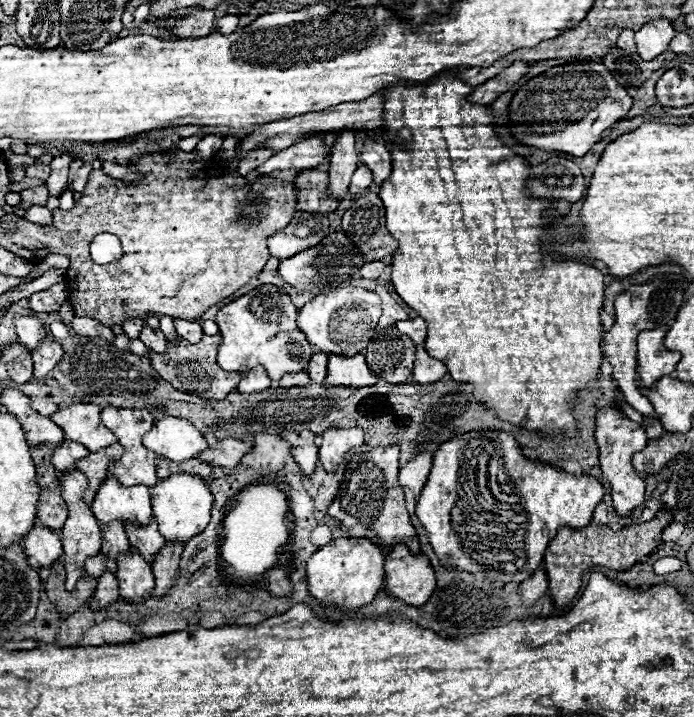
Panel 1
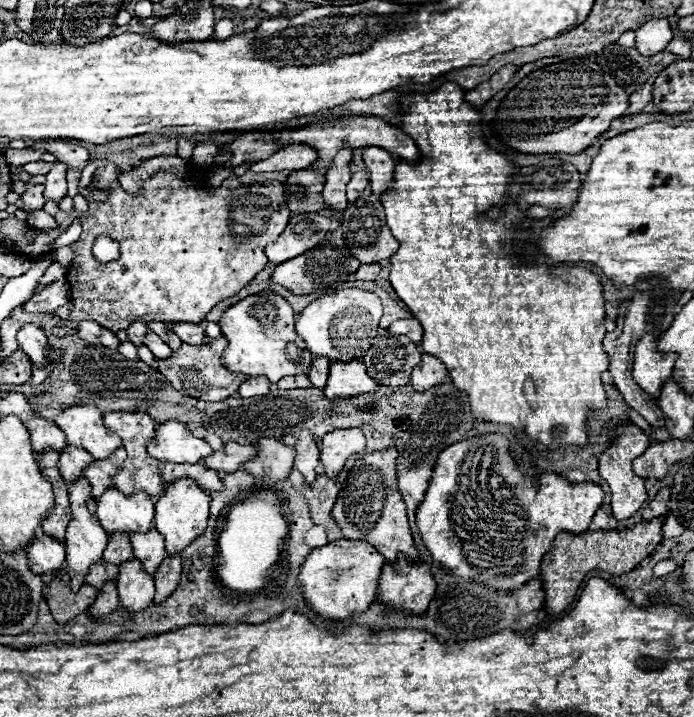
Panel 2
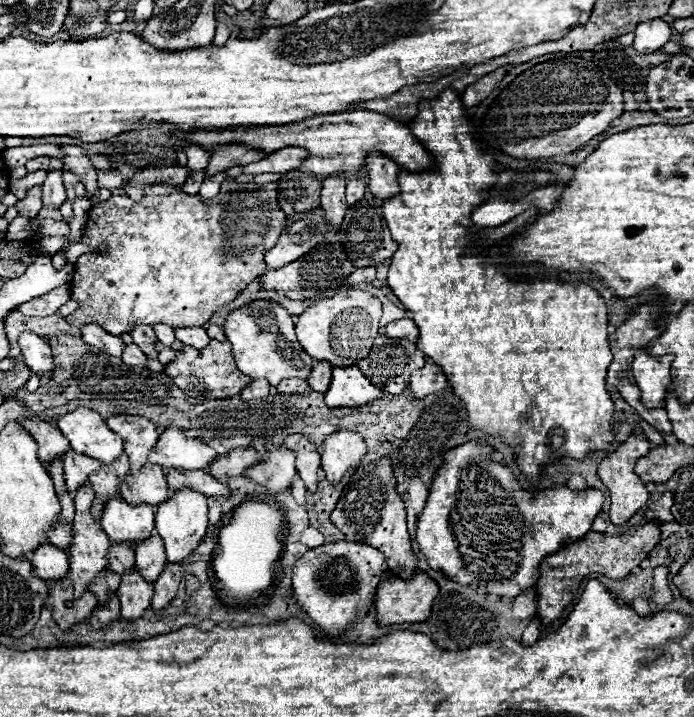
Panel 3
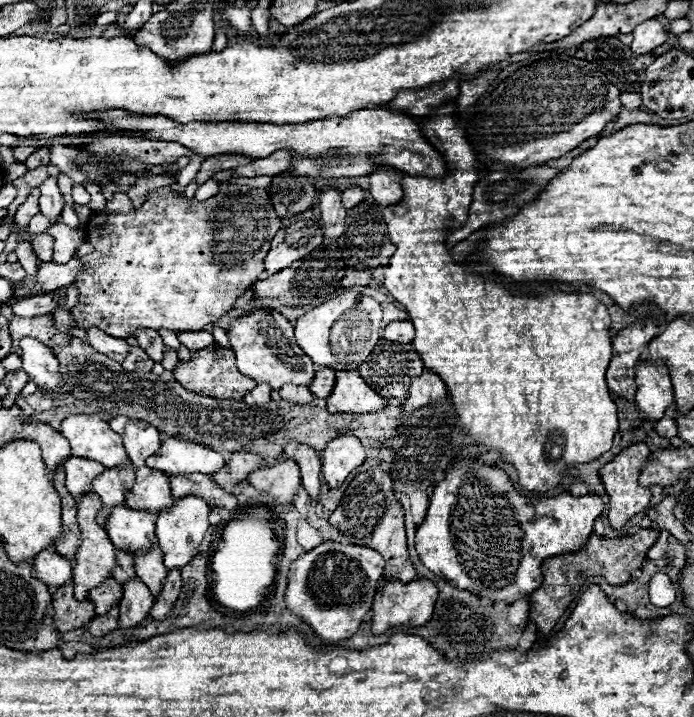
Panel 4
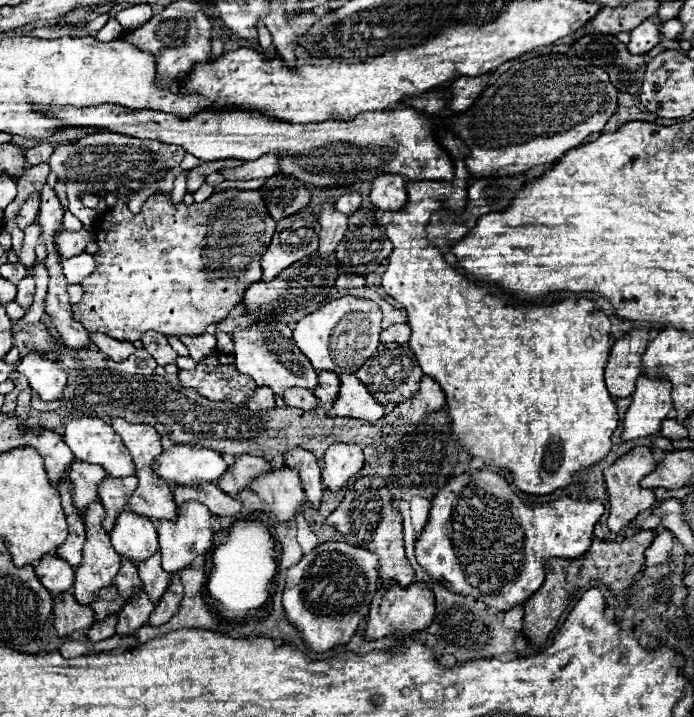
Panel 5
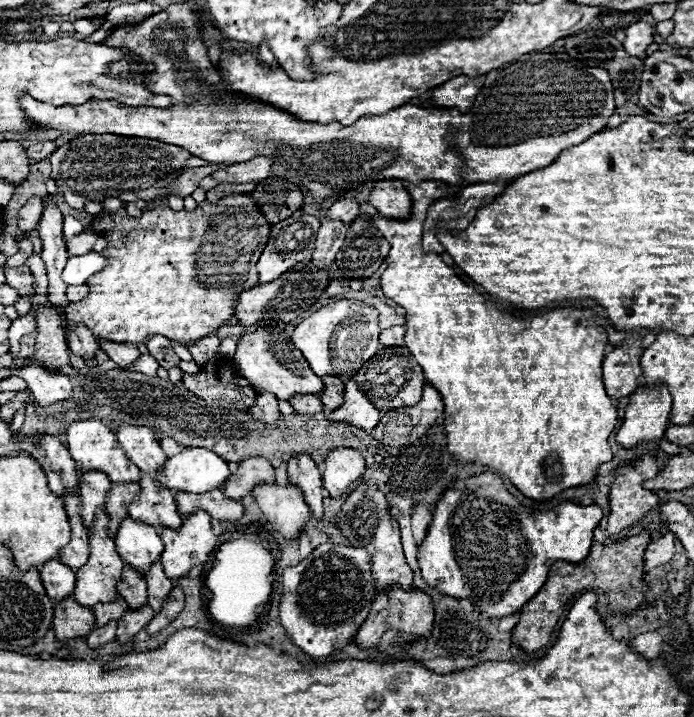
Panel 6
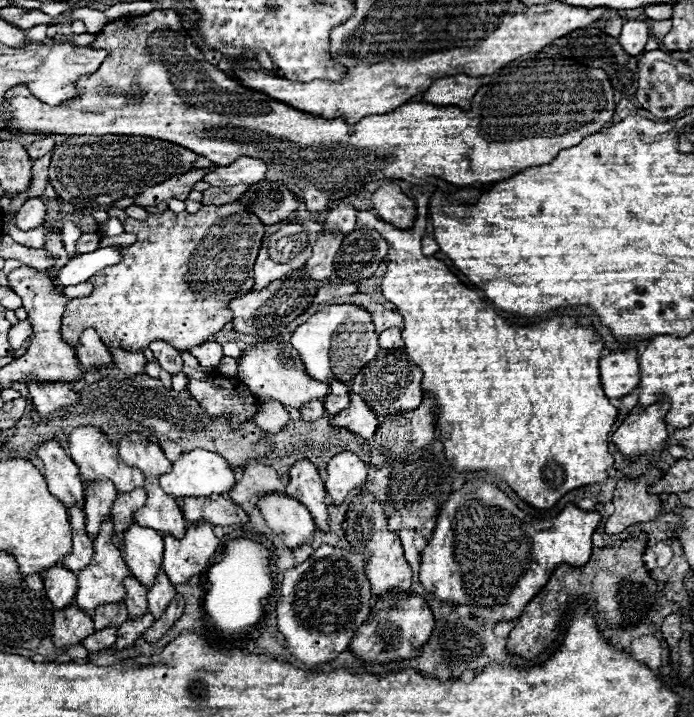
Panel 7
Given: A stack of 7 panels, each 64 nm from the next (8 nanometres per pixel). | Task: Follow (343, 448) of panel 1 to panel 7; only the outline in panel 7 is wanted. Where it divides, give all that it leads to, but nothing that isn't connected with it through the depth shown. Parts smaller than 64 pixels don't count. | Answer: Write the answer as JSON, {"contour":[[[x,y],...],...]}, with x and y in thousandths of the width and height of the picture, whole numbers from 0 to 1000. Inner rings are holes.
{"contour":[[[490,630],[470,650],[470,686],[481,703],[496,700],[501,686],[527,669],[527,647],[510,630]]]}

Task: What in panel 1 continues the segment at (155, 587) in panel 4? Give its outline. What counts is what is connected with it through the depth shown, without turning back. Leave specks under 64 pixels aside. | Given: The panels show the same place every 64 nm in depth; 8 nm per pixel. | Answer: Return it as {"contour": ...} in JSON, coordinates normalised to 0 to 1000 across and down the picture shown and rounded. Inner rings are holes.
{"contour":[[[219,725],[210,734],[190,731],[190,728],[179,728],[179,736],[182,736],[182,745],[187,750],[187,759],[207,775],[210,784],[219,787],[225,770],[239,759],[236,748],[228,742],[225,725]]]}

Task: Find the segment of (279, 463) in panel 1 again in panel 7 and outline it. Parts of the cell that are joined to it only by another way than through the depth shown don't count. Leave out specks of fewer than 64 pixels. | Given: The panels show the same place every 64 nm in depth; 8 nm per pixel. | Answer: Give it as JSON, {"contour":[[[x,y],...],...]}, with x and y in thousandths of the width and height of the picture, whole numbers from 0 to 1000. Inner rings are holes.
{"contour":[[[380,689],[372,695],[372,709],[386,734],[406,750],[409,762],[429,764],[450,756],[452,725],[444,709],[415,689]]]}

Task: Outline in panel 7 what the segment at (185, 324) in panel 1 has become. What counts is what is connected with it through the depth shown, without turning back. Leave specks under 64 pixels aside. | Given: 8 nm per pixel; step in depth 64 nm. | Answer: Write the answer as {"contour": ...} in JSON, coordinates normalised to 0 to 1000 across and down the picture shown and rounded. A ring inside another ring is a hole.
{"contour":[[[300,474],[288,483],[280,483],[274,485],[274,494],[285,502],[288,510],[297,510],[297,513],[308,513],[317,508],[320,502],[320,483],[308,474]]]}

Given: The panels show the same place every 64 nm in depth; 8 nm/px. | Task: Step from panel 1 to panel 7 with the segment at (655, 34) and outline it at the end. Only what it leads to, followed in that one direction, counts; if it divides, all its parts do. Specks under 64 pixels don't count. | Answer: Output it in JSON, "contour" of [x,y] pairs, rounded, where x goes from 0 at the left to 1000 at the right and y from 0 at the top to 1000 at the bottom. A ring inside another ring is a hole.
{"contour":[[[905,28],[896,36],[896,47],[890,53],[890,59],[896,61],[896,67],[908,75],[908,78],[922,78],[928,73],[931,59],[937,56],[939,45],[937,36],[925,28]]]}

